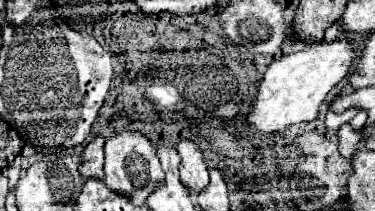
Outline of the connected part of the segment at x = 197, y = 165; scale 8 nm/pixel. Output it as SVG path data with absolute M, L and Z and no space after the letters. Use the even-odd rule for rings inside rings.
M181 140L177 146L177 152L181 156L181 182L191 194L199 194L207 188L209 184L209 172L203 162L203 154L197 144L189 140Z

